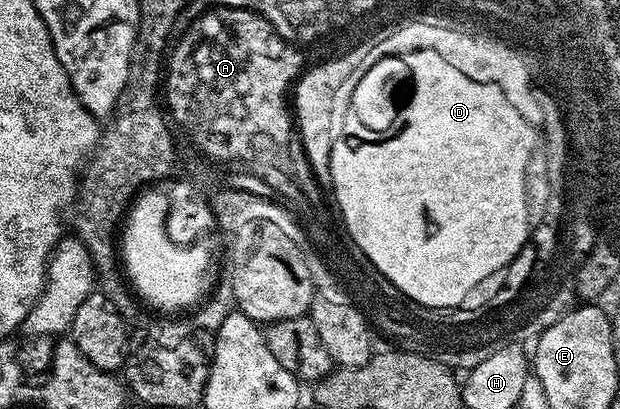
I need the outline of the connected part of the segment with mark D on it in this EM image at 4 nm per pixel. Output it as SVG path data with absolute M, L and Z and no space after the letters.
M412 51L406 54L404 60L406 76L402 78L402 90L396 94L392 90L390 102L396 104L396 110L354 110L348 108L344 113L344 123L338 132L338 136L332 145L330 152L330 176L332 177L332 194L336 198L335 209L343 221L343 226L353 237L362 252L370 260L374 268L394 288L401 290L406 297L423 306L430 308L442 308L443 310L455 310L465 305L468 293L479 282L487 280L491 274L499 275L507 267L511 267L512 261L519 255L523 246L530 242L530 225L528 226L528 210L530 203L523 198L523 186L521 185L521 170L533 150L536 141L534 133L526 124L525 115L510 104L507 94L503 94L500 88L493 84L480 84L477 81L464 78L464 74L456 74L448 62L440 62L436 54L420 54Z

